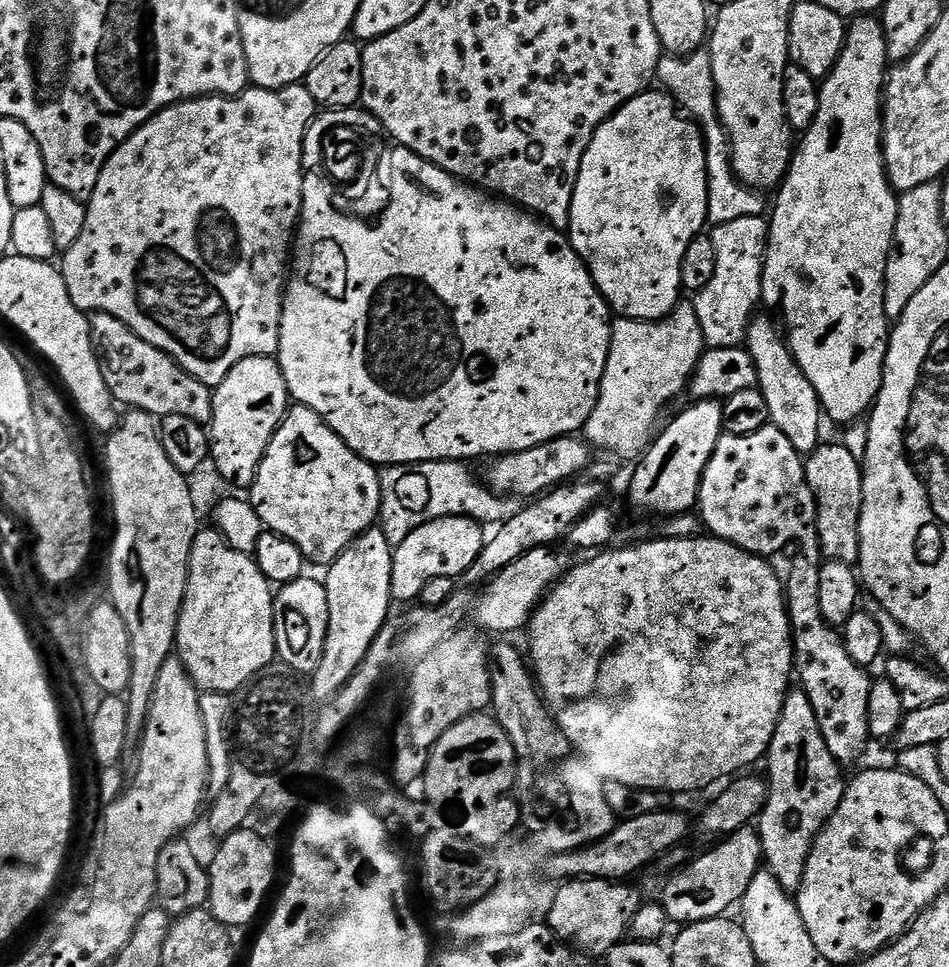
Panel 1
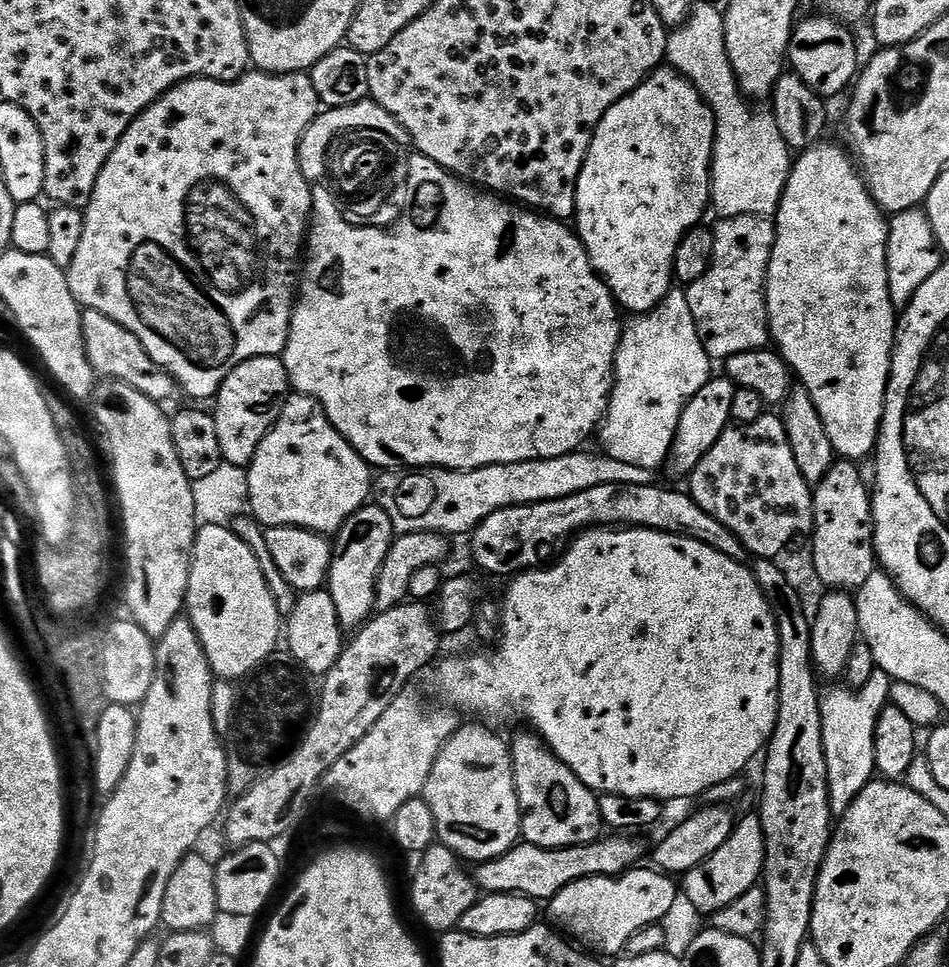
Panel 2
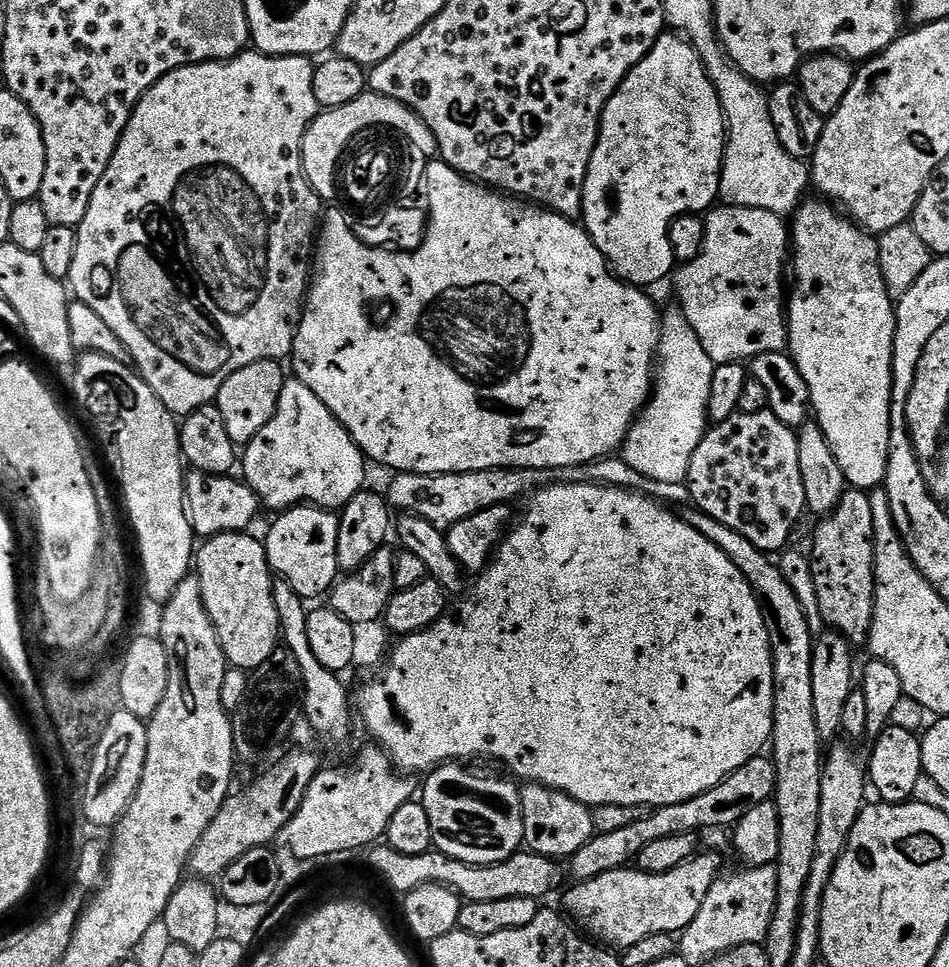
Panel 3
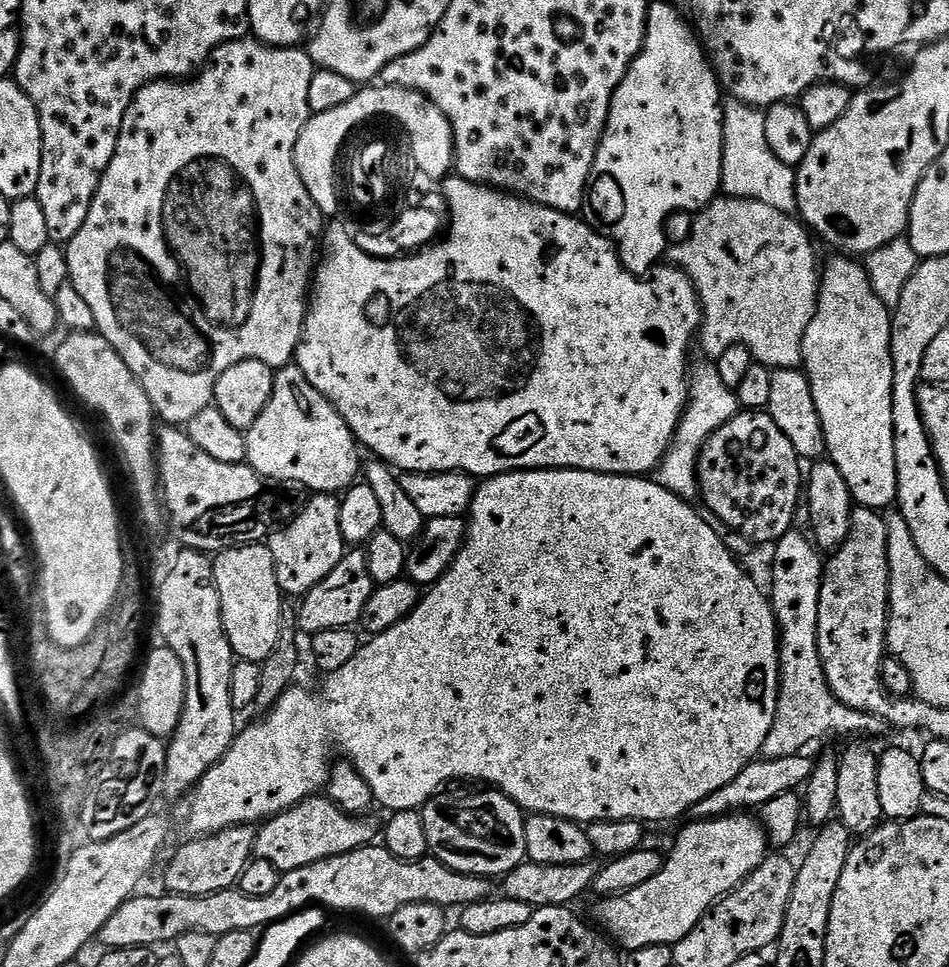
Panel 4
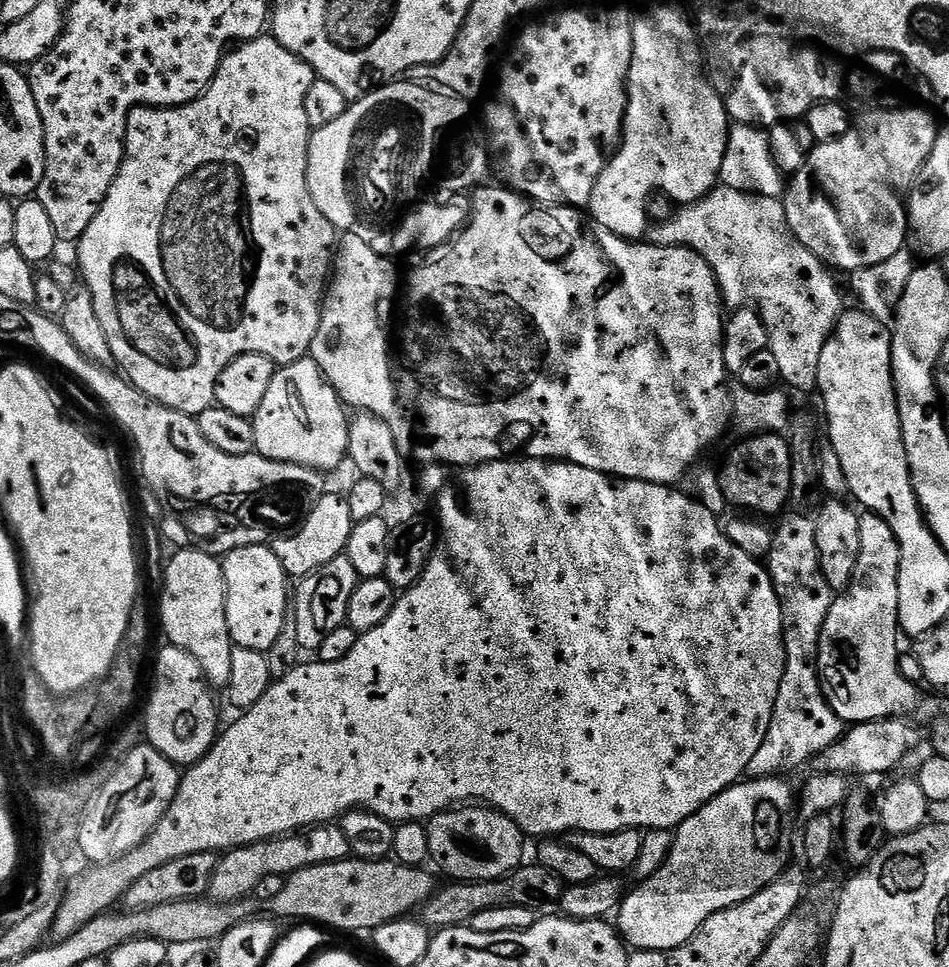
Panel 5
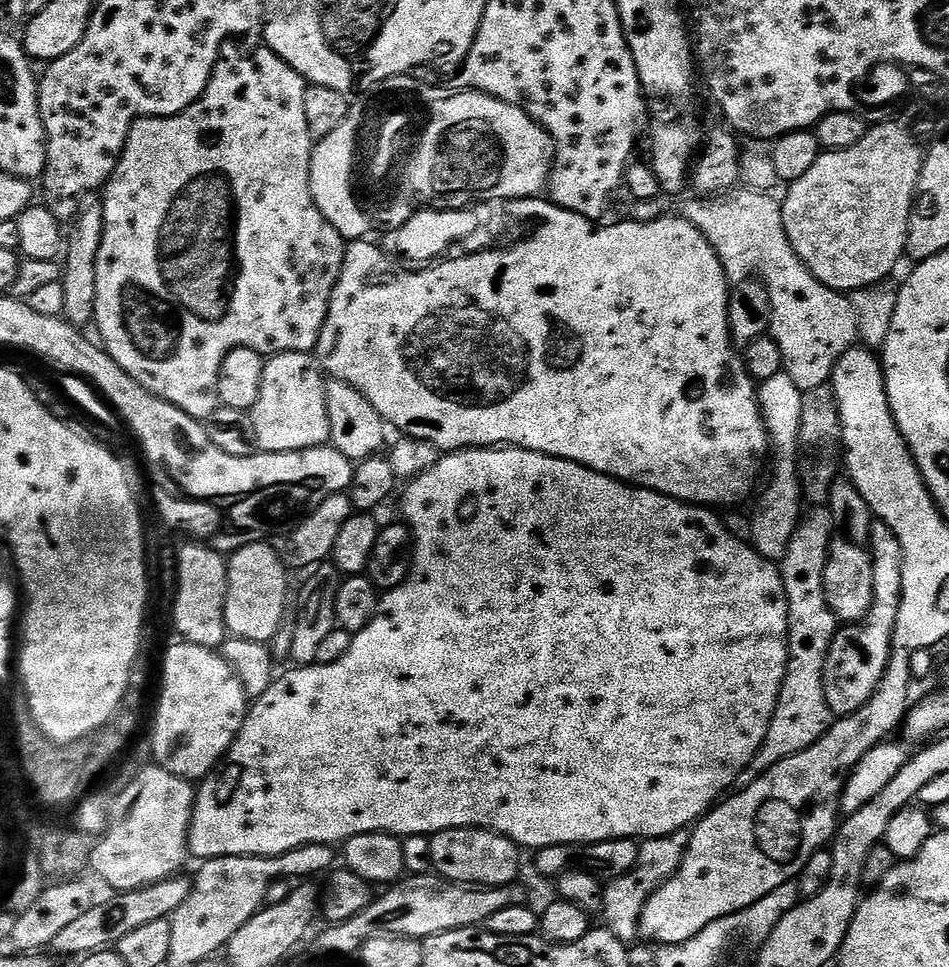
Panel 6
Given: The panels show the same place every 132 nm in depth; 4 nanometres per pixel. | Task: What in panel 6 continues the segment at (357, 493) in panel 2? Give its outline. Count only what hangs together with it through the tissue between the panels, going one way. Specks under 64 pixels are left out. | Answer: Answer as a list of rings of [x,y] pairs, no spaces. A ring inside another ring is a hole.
[[[279,352],[265,359],[262,390],[250,410],[256,447],[262,452],[297,452],[329,443],[332,431],[326,418],[325,377],[315,355]]]

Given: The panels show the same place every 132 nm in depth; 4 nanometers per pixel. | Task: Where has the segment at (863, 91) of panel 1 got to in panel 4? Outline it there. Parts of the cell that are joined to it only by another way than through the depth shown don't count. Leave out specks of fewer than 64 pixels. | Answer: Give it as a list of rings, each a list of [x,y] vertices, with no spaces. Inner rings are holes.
[[[837,255],[837,260],[832,260],[828,265],[823,265],[822,275],[820,278],[820,293],[818,294],[818,302],[816,303],[816,313],[814,318],[810,322],[810,326],[806,328],[806,334],[804,335],[803,342],[803,354],[804,362],[802,365],[802,371],[805,376],[808,377],[810,382],[810,390],[814,394],[814,402],[818,406],[818,414],[822,418],[822,430],[824,431],[824,441],[828,447],[826,456],[827,459],[832,461],[834,466],[838,466],[838,471],[842,473],[842,478],[846,478],[846,486],[850,486],[850,494],[852,495],[853,501],[861,508],[874,508],[877,510],[888,510],[897,503],[896,491],[898,490],[898,474],[896,473],[896,459],[894,458],[894,410],[892,409],[892,387],[894,386],[894,370],[892,369],[892,318],[893,313],[884,305],[882,298],[878,298],[874,294],[874,286],[870,286],[870,278],[866,274],[863,263],[859,259],[849,258],[847,255]]]

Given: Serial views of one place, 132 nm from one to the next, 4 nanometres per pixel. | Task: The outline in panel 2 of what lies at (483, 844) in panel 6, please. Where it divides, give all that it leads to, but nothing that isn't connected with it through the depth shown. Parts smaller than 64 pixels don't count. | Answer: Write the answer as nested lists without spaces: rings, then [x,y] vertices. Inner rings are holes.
[[[468,724],[456,729],[456,733],[446,742],[446,746],[438,754],[438,758],[434,762],[434,770],[430,770],[430,778],[426,782],[422,797],[429,804],[429,808],[434,818],[434,826],[436,827],[436,835],[439,843],[447,846],[449,850],[455,852],[461,860],[465,862],[483,862],[493,860],[502,854],[506,854],[510,849],[515,848],[521,839],[520,834],[520,803],[518,802],[518,794],[516,793],[516,779],[512,773],[512,749],[507,739],[503,740],[500,736],[495,736],[488,728],[483,728],[480,724]]]

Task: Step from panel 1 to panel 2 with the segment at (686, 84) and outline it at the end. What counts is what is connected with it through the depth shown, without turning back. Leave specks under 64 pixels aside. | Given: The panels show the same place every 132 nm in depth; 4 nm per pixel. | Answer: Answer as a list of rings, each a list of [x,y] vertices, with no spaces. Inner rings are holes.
[[[693,3],[692,13],[686,18],[686,22],[680,25],[679,28],[673,28],[668,33],[668,41],[666,42],[666,64],[676,72],[681,72],[687,80],[695,86],[698,94],[710,106],[710,110],[716,119],[716,137],[714,138],[714,150],[712,151],[712,195],[710,197],[710,208],[714,213],[717,212],[717,217],[720,220],[729,220],[730,218],[738,218],[739,216],[766,216],[769,218],[775,217],[782,194],[786,190],[786,182],[788,175],[792,172],[794,163],[793,149],[788,147],[788,143],[782,138],[782,130],[778,130],[778,122],[772,117],[771,111],[760,108],[751,108],[748,105],[749,97],[746,95],[743,88],[740,87],[738,78],[734,74],[734,66],[730,62],[730,54],[726,54],[726,26],[724,25],[723,11],[718,7],[715,8],[712,4]]]

